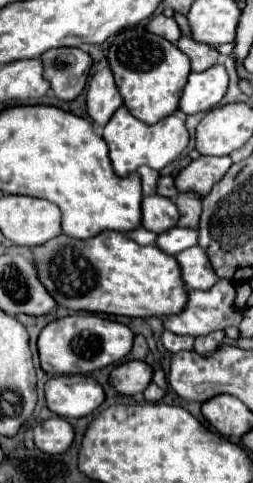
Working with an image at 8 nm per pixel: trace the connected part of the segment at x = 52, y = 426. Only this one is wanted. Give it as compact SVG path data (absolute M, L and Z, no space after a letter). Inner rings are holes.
M54 417L34 427L34 441L40 451L48 455L60 455L66 453L74 443L74 429L66 419Z

